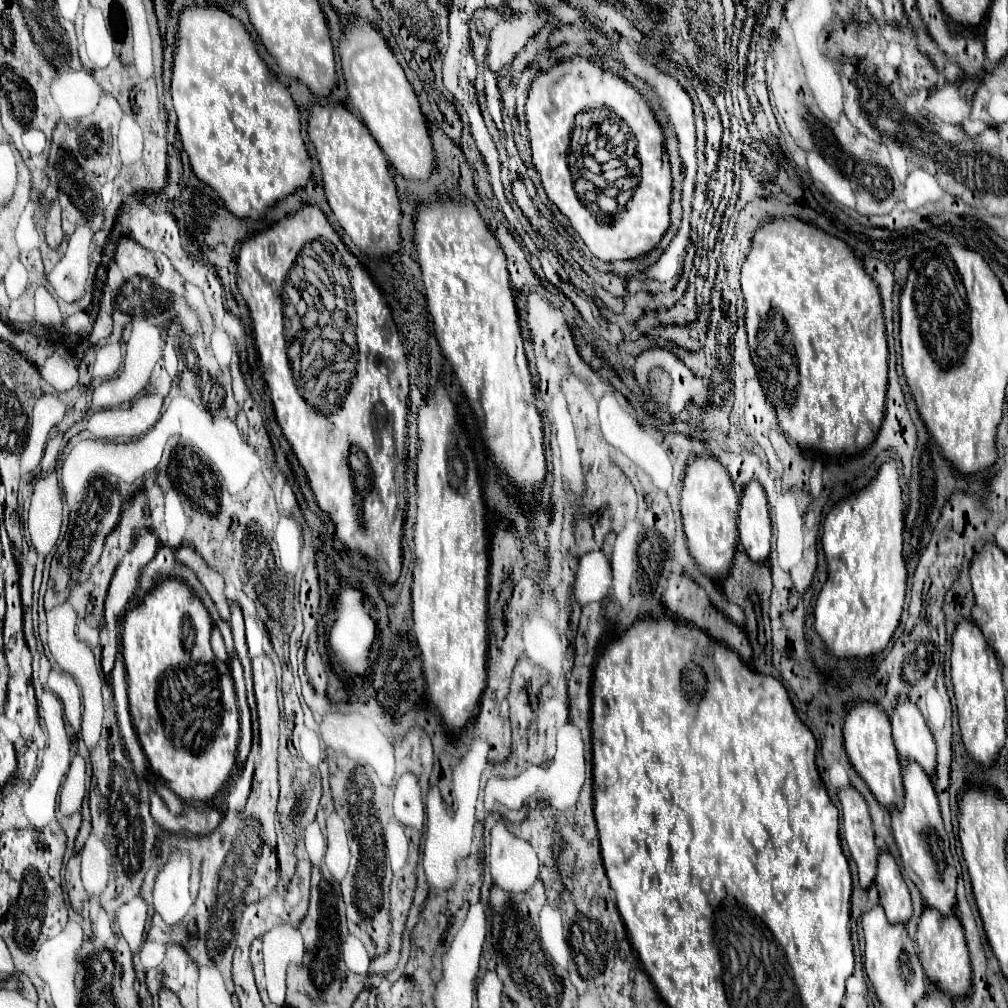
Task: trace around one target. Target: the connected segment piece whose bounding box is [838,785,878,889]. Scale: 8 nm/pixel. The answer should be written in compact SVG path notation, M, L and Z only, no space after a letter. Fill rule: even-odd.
M852 785L840 789L838 799L842 811L844 839L858 867L860 887L866 889L876 877L876 863L878 863L878 849L874 845L874 831L872 831L872 819L868 815L868 805L864 803L860 791L856 791Z

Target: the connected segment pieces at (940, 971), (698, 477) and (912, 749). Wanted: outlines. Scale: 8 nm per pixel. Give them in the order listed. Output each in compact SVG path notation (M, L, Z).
M926 907L918 921L916 943L918 943L918 957L932 983L936 983L950 997L960 997L960 995L970 993L972 971L970 971L970 961L968 961L968 947L966 947L962 923L958 921L954 913L944 917L936 909Z
M714 455L696 457L686 467L686 477L682 485L682 523L688 539L688 549L696 559L702 573L712 579L726 577L732 567L732 557L736 549L738 535L738 497L732 485L732 479L722 463Z
M900 701L892 711L892 737L902 761L918 761L928 775L936 767L936 745L920 709L910 701Z

